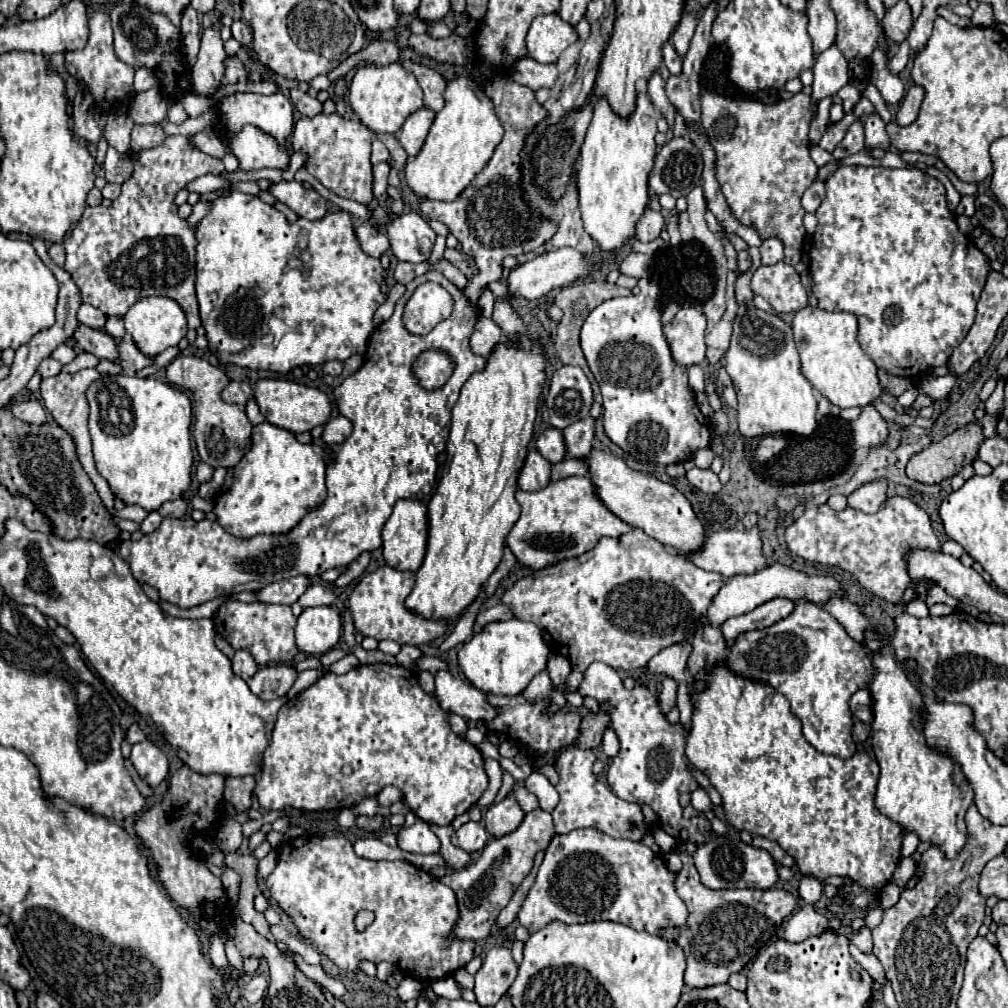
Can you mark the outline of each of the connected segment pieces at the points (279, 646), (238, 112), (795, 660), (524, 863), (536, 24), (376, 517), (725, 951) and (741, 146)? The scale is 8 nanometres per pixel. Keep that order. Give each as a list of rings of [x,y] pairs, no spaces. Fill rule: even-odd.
[[[225,601],[217,609],[213,623],[217,635],[227,639],[233,649],[247,649],[257,661],[257,665],[271,663],[291,663],[299,653],[295,645],[295,621],[297,617],[291,613],[289,605],[269,605],[269,603],[241,603],[241,601]]]
[[[237,93],[225,97],[219,109],[225,117],[225,129],[237,131],[243,125],[251,123],[261,131],[273,135],[281,145],[293,131],[293,105],[281,93],[269,97],[255,93]]]
[[[799,601],[791,617],[785,617],[783,621],[761,631],[741,633],[733,643],[729,643],[729,651],[725,655],[725,667],[729,667],[739,677],[765,683],[775,691],[783,693],[789,699],[793,713],[803,723],[803,735],[809,737],[809,743],[817,751],[837,755],[837,757],[851,757],[855,753],[855,743],[851,739],[853,717],[847,703],[849,703],[849,697],[859,687],[869,683],[871,659],[867,651],[859,643],[855,643],[825,609]]]
[[[535,809],[525,815],[523,823],[513,833],[491,839],[481,851],[481,855],[475,861],[471,861],[467,867],[463,867],[461,871],[453,871],[451,875],[445,875],[441,881],[455,891],[459,905],[459,919],[451,933],[457,939],[471,939],[471,941],[485,939],[489,935],[489,929],[495,925],[499,911],[509,903],[509,897],[515,893],[519,883],[531,871],[535,853],[545,851],[553,837],[555,829],[551,813]]]
[[[557,13],[533,19],[527,33],[527,55],[539,63],[557,63],[559,55],[577,41],[577,33]]]
[[[427,271],[421,277],[415,277],[411,283],[407,283],[407,289],[403,297],[395,303],[395,313],[389,321],[381,323],[369,337],[369,345],[365,351],[365,361],[361,369],[347,377],[339,387],[335,387],[335,403],[343,417],[347,417],[353,423],[353,433],[347,441],[329,447],[333,457],[327,463],[327,499],[313,511],[309,511],[289,533],[283,535],[255,535],[249,539],[239,539],[231,533],[227,533],[217,521],[193,521],[187,519],[163,519],[159,529],[153,533],[143,535],[139,541],[123,541],[119,547],[119,557],[123,561],[129,561],[131,573],[139,583],[147,583],[155,587],[161,595],[161,599],[175,603],[183,609],[197,607],[211,599],[227,599],[241,591],[259,591],[275,581],[283,581],[293,575],[307,575],[317,577],[327,569],[347,569],[349,563],[353,563],[363,551],[375,551],[381,547],[381,529],[385,521],[389,519],[395,503],[399,499],[425,499],[437,481],[437,455],[445,451],[447,437],[449,437],[449,421],[451,421],[451,407],[459,399],[459,391],[465,385],[465,381],[477,373],[483,371],[487,365],[487,359],[481,355],[475,355],[469,347],[469,337],[475,331],[475,325],[479,321],[479,309],[441,273]],[[425,281],[435,281],[443,285],[453,295],[453,317],[445,319],[441,325],[437,325],[427,335],[411,335],[403,327],[402,316],[411,293],[417,289],[417,285]],[[427,349],[445,351],[453,361],[453,373],[447,379],[447,383],[439,389],[425,389],[421,383],[417,383],[417,377],[413,373],[413,365],[421,353]]]
[[[679,851],[683,869],[675,879],[679,897],[689,909],[689,919],[685,927],[661,929],[661,937],[675,941],[683,947],[687,957],[685,985],[689,987],[709,987],[727,983],[731,973],[741,971],[757,951],[771,939],[781,921],[795,909],[795,899],[781,889],[721,889],[711,891],[699,881],[699,873],[693,865],[693,857]]]
[[[709,91],[701,93],[701,119],[703,127],[707,131],[709,143],[713,145],[717,153],[717,181],[721,183],[721,191],[725,195],[725,201],[733,213],[733,217],[753,227],[761,239],[767,237],[779,237],[785,247],[785,259],[787,265],[797,265],[801,261],[801,245],[803,245],[803,207],[801,207],[801,195],[803,191],[817,179],[819,167],[809,157],[809,123],[813,119],[811,99],[805,93],[797,93],[787,101],[781,101],[777,105],[763,105],[753,99],[727,99],[723,95],[713,95]]]

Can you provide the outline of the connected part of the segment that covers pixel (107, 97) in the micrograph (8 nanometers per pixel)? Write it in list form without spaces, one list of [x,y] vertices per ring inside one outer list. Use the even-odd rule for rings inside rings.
[[[87,9],[89,15],[89,41],[83,49],[77,51],[69,51],[65,55],[65,69],[69,75],[73,75],[75,79],[81,79],[87,83],[89,91],[95,95],[97,99],[97,107],[99,109],[109,109],[115,103],[125,103],[133,97],[133,75],[135,69],[131,69],[131,65],[119,61],[119,57],[115,57],[113,51],[113,29],[111,29],[111,19],[109,13],[105,11],[95,11],[95,9]]]

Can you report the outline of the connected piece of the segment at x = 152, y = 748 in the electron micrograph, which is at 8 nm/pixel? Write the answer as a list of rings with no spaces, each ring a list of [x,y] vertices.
[[[141,741],[133,745],[131,763],[137,769],[139,777],[145,779],[151,787],[157,787],[169,777],[169,761],[165,753],[151,741]]]

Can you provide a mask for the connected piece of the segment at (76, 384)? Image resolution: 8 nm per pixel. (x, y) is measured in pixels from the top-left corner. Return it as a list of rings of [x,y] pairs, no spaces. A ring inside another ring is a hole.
[[[81,369],[77,373],[59,373],[55,377],[43,379],[41,381],[41,397],[43,403],[47,407],[47,411],[53,415],[53,419],[73,437],[73,443],[77,447],[77,455],[81,459],[83,469],[87,471],[87,475],[91,477],[91,481],[95,483],[97,493],[101,495],[103,503],[107,505],[107,509],[113,509],[113,491],[109,489],[109,483],[97,473],[95,469],[95,461],[93,461],[93,453],[91,453],[91,437],[89,437],[89,429],[87,429],[87,415],[89,415],[89,407],[87,407],[87,399],[85,399],[85,391],[87,387],[99,377],[97,369]]]

